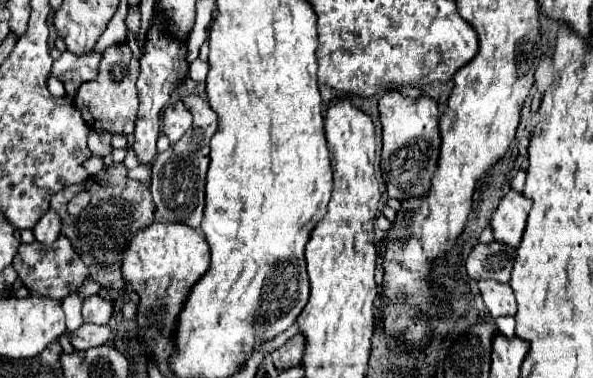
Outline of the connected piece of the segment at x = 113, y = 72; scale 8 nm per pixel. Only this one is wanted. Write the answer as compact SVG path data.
M128 43L106 47L102 53L98 77L94 81L82 83L74 97L74 105L80 109L86 123L90 123L96 131L108 131L108 133L120 133L130 135L134 131L134 119L138 111L138 91L136 91L136 79L138 79L138 59L130 51Z

